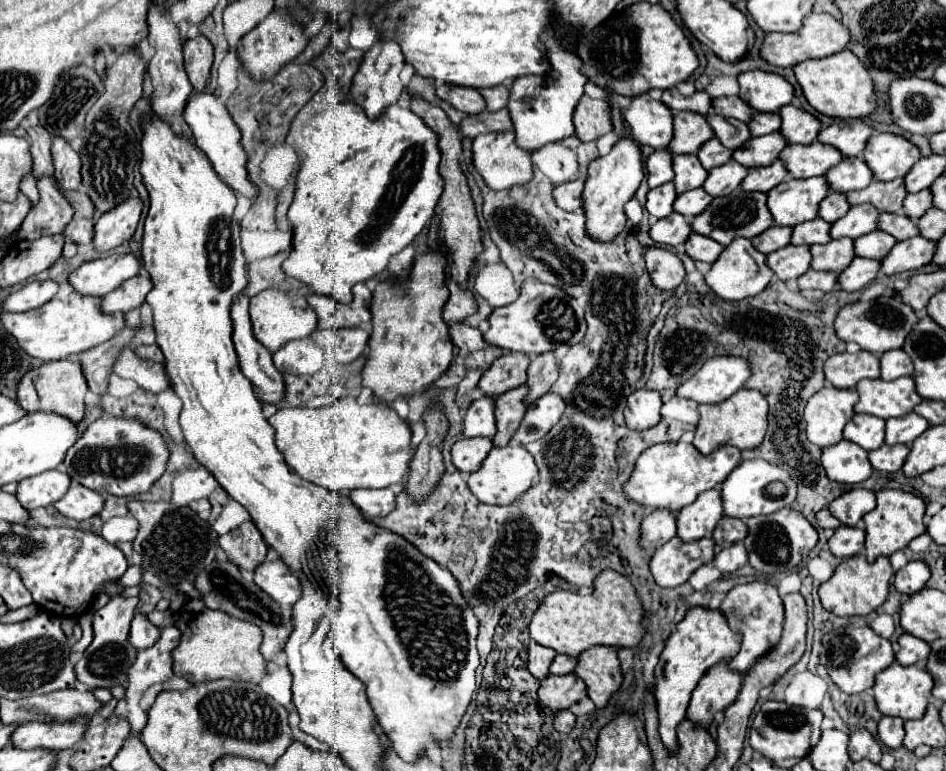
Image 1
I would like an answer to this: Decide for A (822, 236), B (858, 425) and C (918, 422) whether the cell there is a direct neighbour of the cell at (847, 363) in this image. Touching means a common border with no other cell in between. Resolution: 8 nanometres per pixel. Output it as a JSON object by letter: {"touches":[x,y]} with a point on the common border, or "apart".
{"A":"apart","B":"apart","C":"apart"}

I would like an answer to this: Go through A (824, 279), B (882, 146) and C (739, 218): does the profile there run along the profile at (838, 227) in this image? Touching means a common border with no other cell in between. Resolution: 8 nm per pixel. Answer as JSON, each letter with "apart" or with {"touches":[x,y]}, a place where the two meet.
{"A":"apart","B":"apart","C":"apart"}

